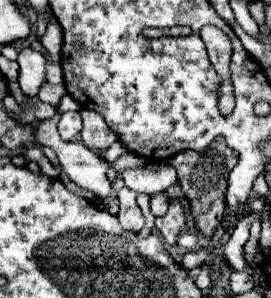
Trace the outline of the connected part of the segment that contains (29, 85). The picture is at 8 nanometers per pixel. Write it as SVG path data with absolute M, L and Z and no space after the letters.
M25 48L19 52L18 84L27 96L37 96L39 86L45 82L45 57L33 48Z

